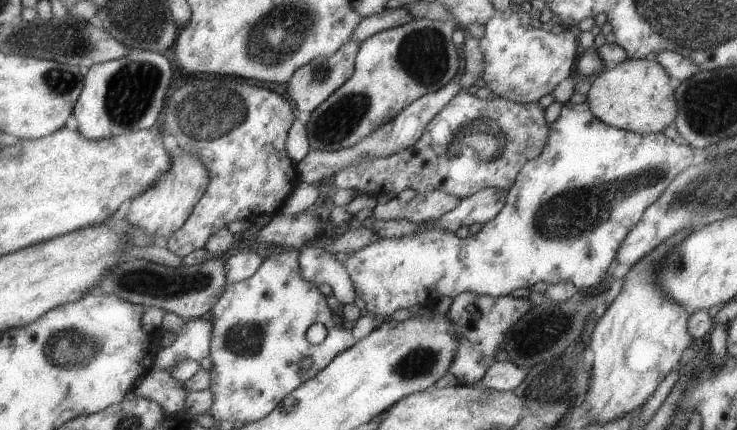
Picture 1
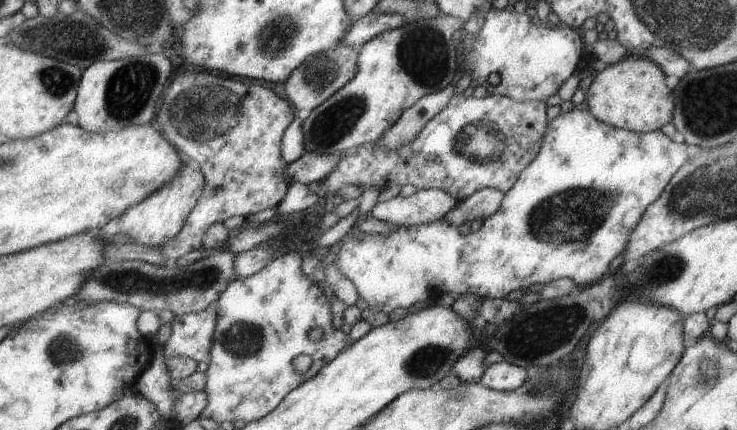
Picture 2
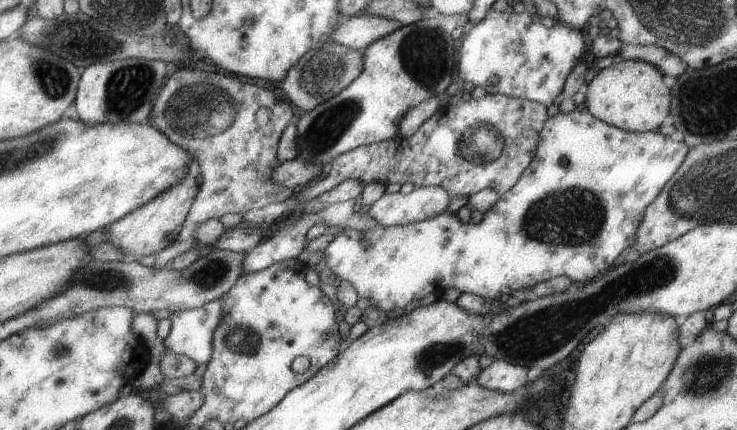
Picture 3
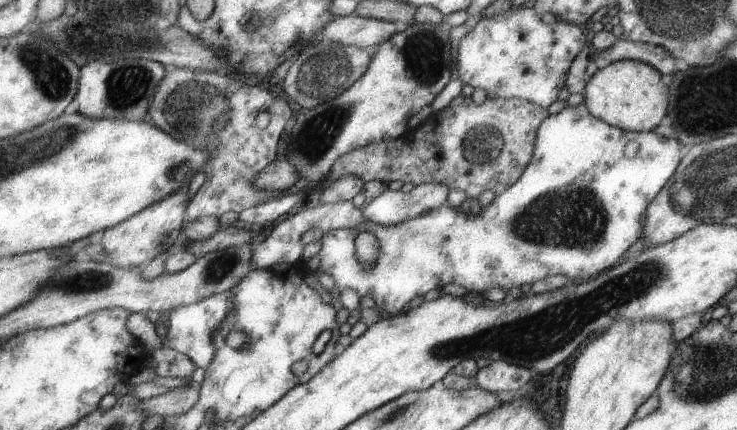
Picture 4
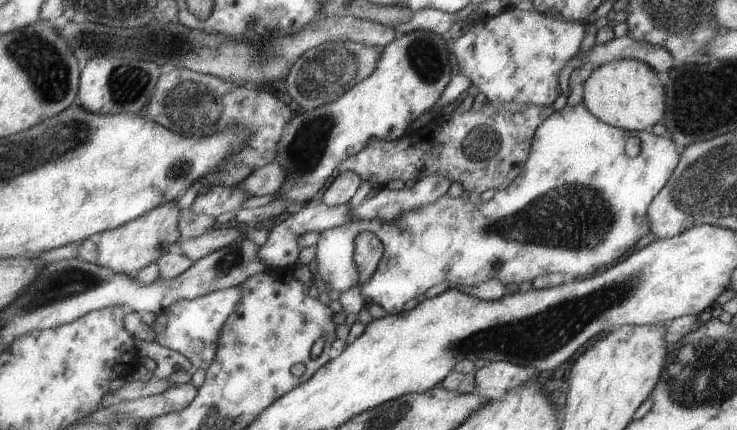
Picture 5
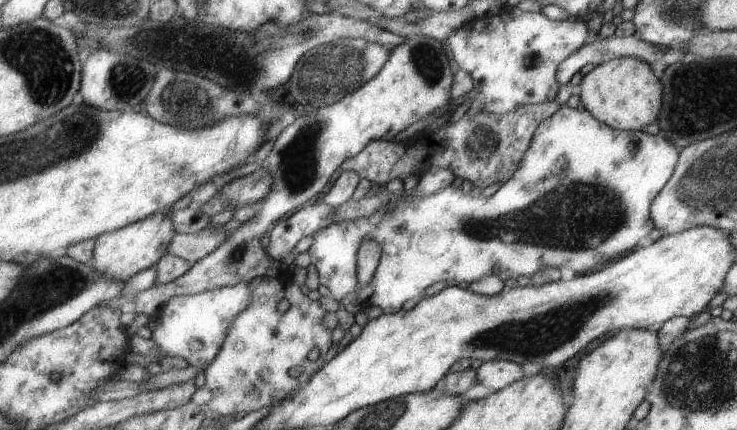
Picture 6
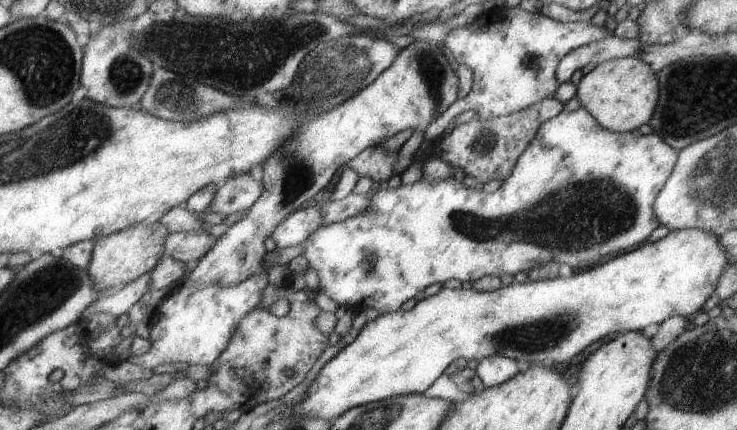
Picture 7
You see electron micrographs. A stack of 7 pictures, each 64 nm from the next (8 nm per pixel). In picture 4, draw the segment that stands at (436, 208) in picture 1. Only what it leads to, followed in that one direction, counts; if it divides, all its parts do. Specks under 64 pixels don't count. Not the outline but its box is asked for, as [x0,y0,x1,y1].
[360,182,448,226]

